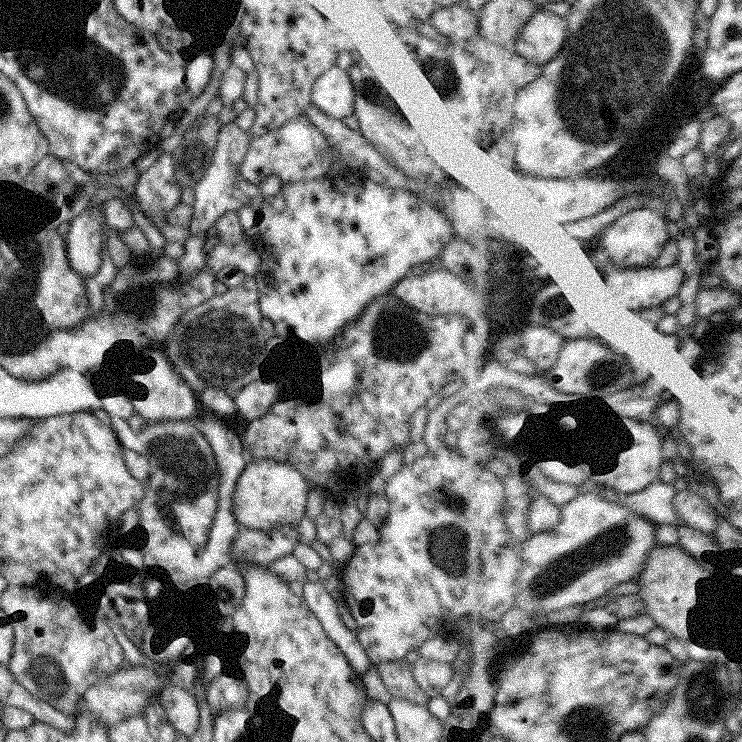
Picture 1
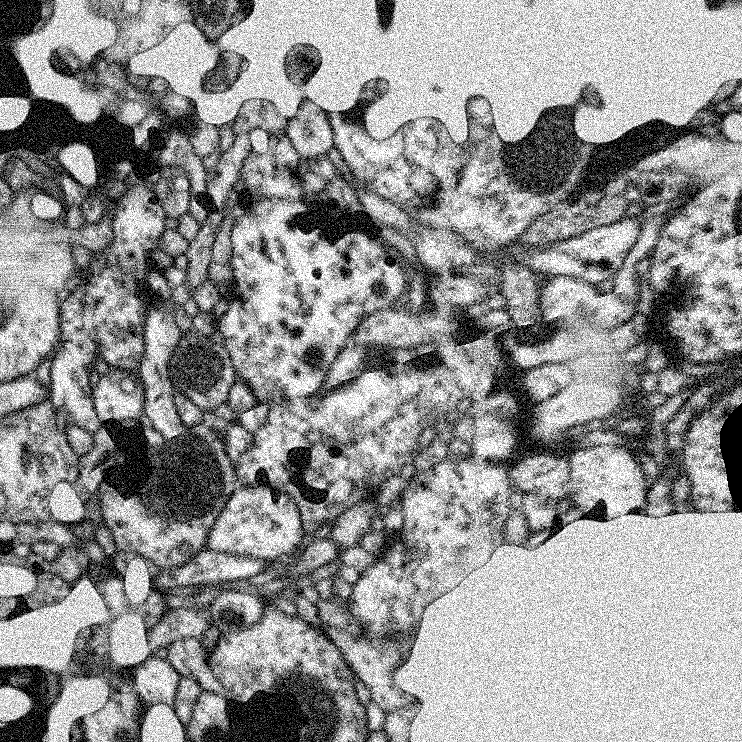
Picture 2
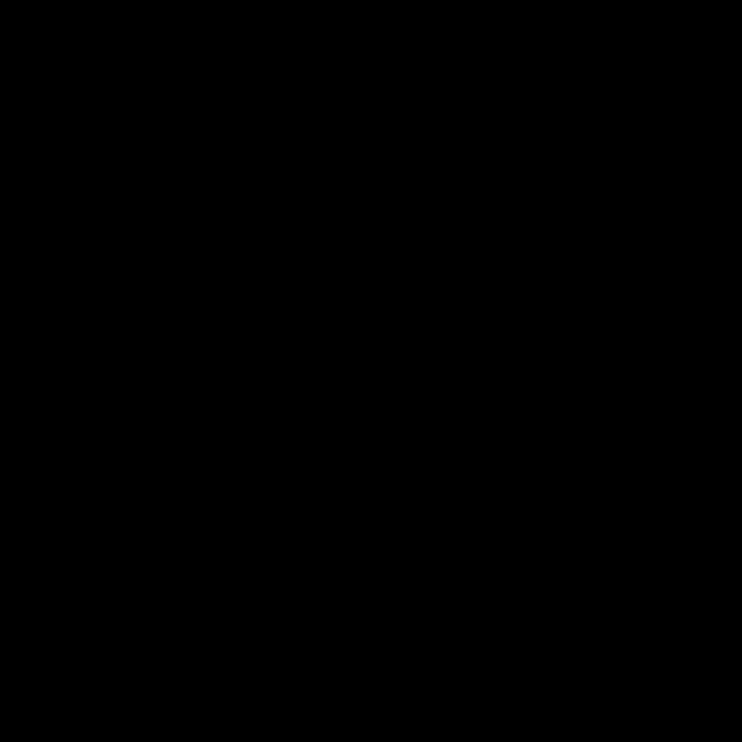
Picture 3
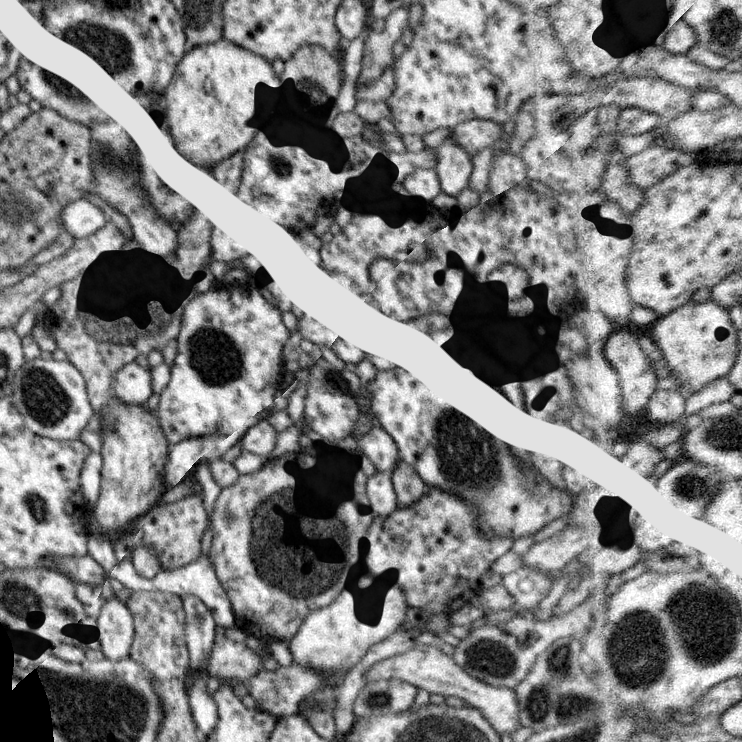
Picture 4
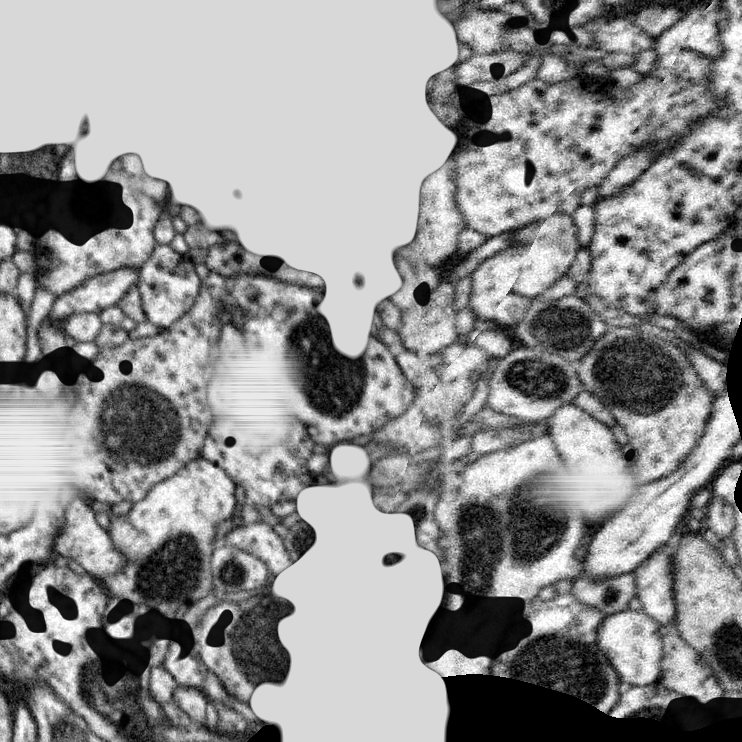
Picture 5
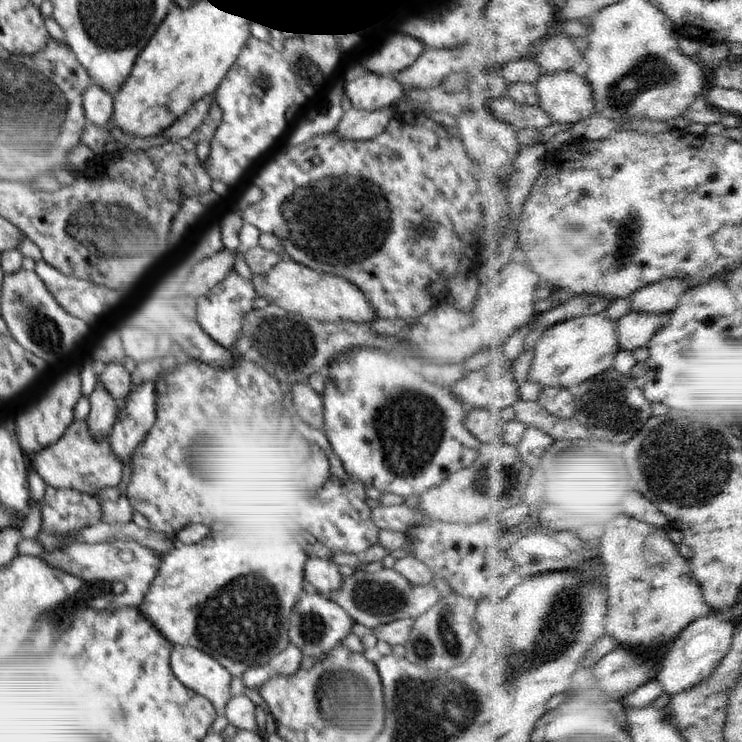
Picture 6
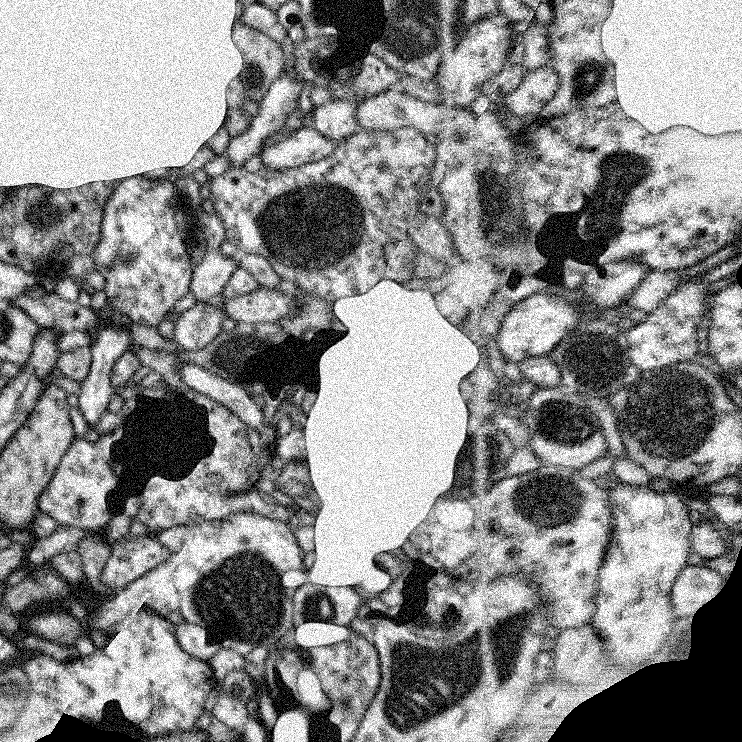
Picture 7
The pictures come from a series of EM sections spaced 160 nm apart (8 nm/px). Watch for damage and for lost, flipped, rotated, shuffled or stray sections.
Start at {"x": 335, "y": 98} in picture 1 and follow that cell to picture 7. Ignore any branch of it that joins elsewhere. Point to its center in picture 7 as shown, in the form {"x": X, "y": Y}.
{"x": 338, "y": 120}

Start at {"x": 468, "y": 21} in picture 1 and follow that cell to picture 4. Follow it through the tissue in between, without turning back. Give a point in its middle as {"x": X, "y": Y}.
{"x": 476, "y": 135}

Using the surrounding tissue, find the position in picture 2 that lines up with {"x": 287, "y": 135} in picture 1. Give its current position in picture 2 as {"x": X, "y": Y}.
{"x": 256, "y": 161}

